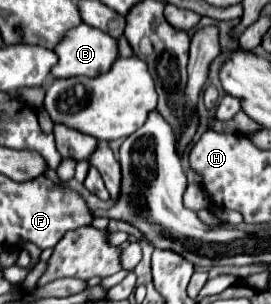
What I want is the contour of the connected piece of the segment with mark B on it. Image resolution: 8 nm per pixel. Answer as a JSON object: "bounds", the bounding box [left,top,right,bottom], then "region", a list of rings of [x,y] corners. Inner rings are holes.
{"bounds":[50,24,118,78],"region":[[[80,24],[78,28],[72,28],[66,32],[62,42],[58,42],[58,48],[54,48],[58,62],[50,70],[52,78],[74,78],[74,76],[100,76],[110,70],[114,60],[118,58],[118,44],[112,36],[106,36],[106,32],[100,32],[96,28],[90,28],[88,24]]]}

